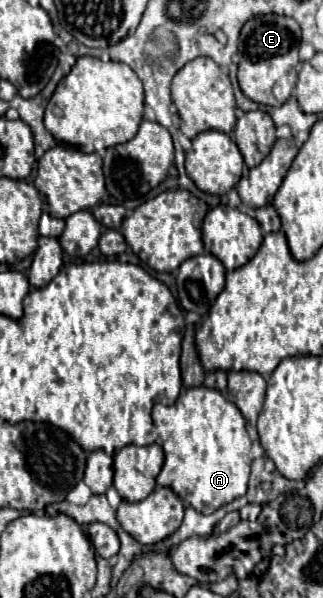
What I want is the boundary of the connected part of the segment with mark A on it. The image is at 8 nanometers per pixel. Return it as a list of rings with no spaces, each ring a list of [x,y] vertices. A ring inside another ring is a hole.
[[[208,386],[186,388],[172,406],[154,404],[152,420],[160,434],[160,444],[164,448],[164,466],[158,474],[156,482],[162,486],[170,486],[182,500],[186,500],[194,510],[202,514],[210,514],[218,510],[222,504],[244,496],[250,478],[250,448],[252,440],[246,432],[246,418],[238,410],[236,404],[226,400],[220,390]]]

